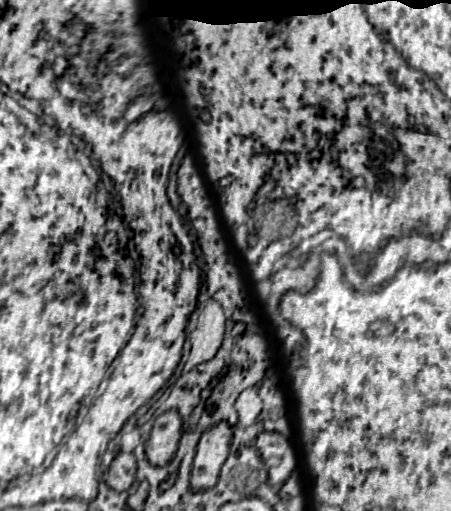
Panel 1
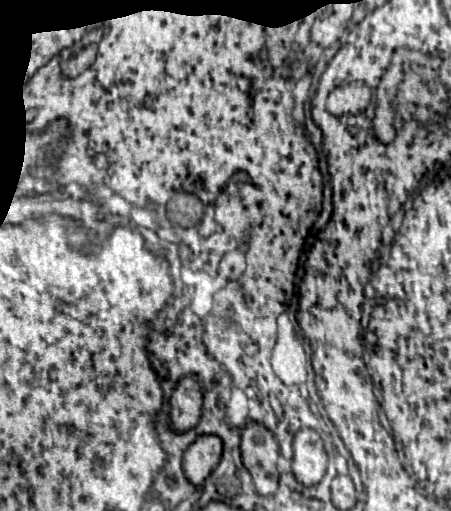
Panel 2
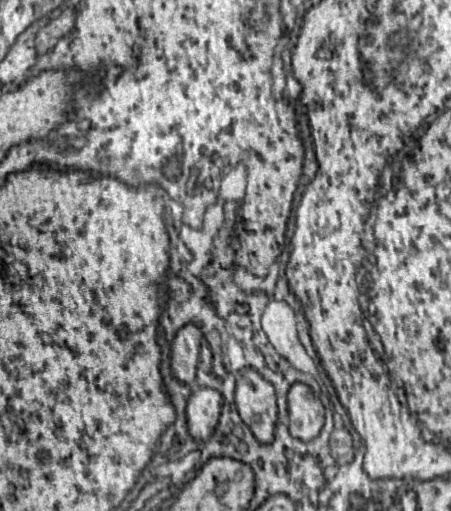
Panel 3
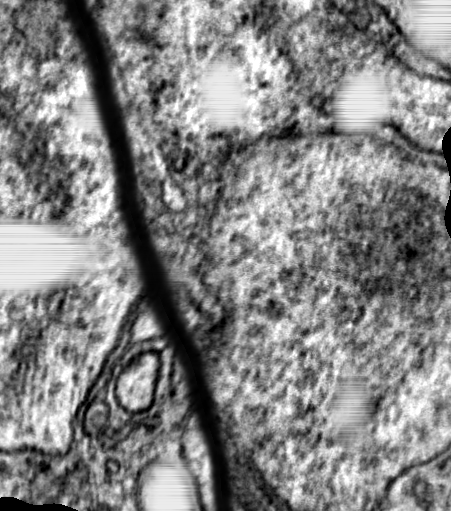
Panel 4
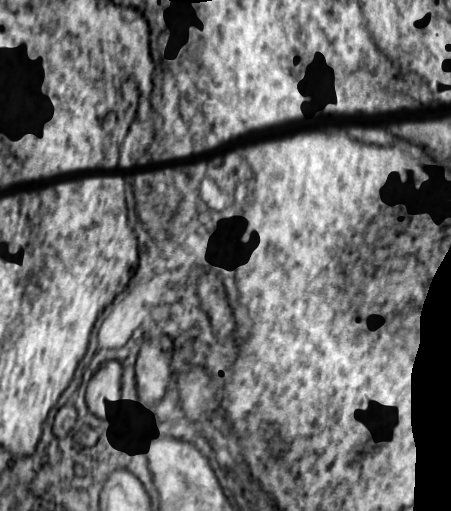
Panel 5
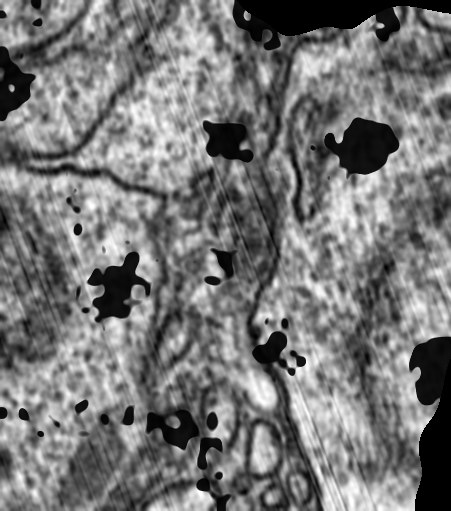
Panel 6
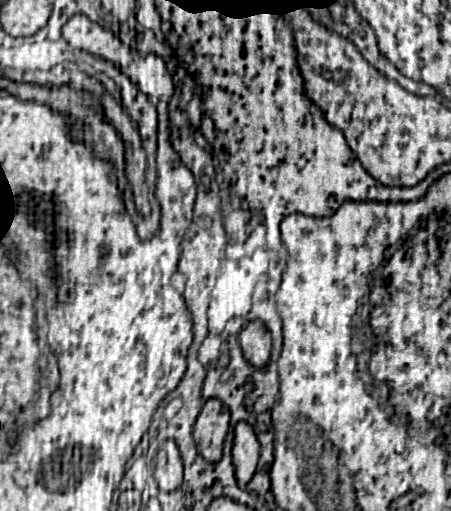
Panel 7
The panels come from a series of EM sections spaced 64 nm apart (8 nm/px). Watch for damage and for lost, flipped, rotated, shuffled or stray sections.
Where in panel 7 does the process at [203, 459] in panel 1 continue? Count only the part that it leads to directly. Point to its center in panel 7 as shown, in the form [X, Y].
[213, 419]

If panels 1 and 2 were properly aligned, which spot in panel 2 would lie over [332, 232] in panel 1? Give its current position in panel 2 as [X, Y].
[128, 217]

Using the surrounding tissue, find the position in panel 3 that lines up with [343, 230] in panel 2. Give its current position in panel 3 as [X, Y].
[329, 183]

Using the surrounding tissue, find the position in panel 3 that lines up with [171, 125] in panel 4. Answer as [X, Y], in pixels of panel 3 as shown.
[218, 144]

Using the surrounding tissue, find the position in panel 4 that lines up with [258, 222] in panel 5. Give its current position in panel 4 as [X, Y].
[223, 217]

